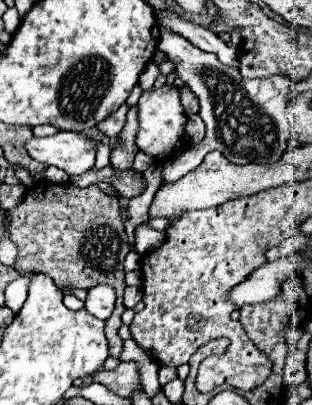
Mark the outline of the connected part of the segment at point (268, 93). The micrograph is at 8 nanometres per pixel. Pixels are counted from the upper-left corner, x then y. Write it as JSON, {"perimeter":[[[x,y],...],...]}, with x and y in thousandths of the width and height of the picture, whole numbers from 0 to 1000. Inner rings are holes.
{"perimeter":[[[513,69],[506,123],[532,128],[571,173],[571,188],[641,252],[641,291],[660,301],[660,336],[647,351],[622,356],[609,370],[577,370],[519,400],[526,449],[558,449],[603,425],[615,425],[673,370],[705,370],[744,405],[788,400],[891,400],[923,365],[929,301],[917,296],[904,247],[917,242],[936,202],[910,183],[865,193],[776,193],[763,173],[718,163],[686,133],[647,128],[596,94],[551,74]]]}

